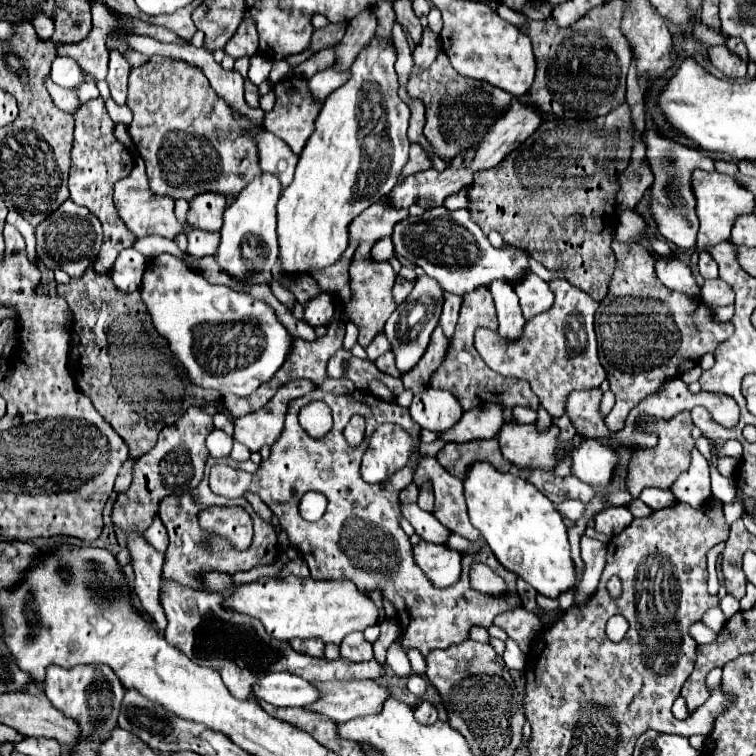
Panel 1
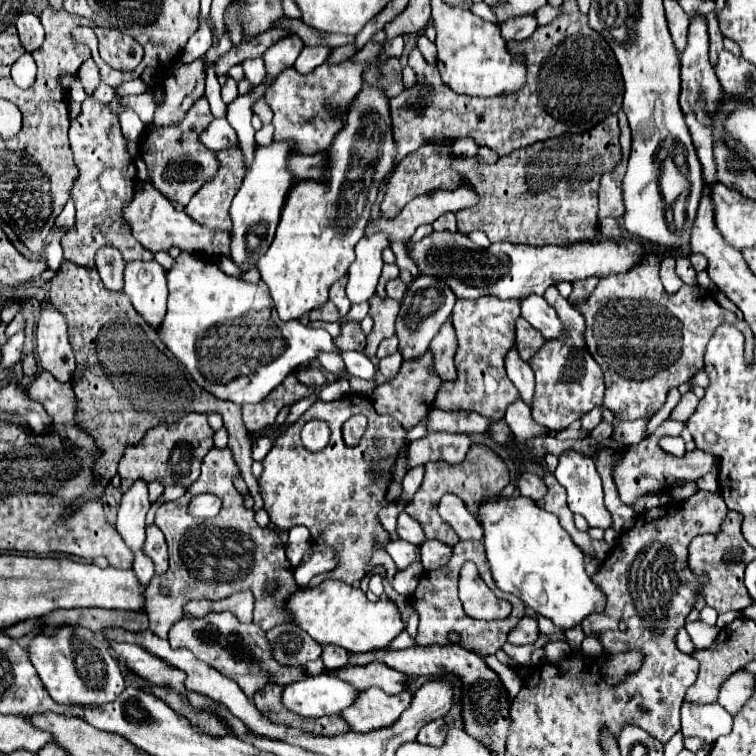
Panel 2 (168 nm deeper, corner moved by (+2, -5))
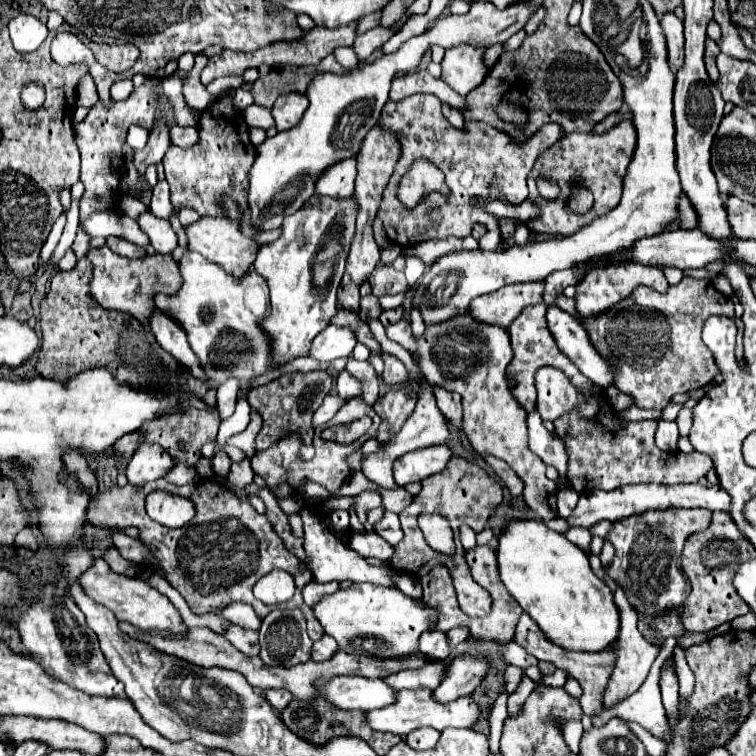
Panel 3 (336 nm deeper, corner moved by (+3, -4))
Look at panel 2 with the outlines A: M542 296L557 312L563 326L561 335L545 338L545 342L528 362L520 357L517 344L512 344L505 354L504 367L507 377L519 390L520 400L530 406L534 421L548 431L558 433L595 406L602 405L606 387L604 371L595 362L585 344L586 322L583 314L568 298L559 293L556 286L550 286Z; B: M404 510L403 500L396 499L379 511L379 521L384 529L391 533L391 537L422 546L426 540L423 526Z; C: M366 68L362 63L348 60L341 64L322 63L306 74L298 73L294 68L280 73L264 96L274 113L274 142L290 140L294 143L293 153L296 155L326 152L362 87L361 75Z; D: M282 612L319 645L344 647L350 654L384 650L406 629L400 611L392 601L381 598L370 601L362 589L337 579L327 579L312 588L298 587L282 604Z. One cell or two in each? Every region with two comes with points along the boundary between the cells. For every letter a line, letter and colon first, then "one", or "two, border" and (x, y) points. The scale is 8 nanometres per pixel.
A: two, border (528, 362), (527, 364), (534, 376), (534, 389), (530, 406)
B: two, border (403, 511), (397, 516), (396, 522), (396, 532), (400, 539)
C: one
D: one

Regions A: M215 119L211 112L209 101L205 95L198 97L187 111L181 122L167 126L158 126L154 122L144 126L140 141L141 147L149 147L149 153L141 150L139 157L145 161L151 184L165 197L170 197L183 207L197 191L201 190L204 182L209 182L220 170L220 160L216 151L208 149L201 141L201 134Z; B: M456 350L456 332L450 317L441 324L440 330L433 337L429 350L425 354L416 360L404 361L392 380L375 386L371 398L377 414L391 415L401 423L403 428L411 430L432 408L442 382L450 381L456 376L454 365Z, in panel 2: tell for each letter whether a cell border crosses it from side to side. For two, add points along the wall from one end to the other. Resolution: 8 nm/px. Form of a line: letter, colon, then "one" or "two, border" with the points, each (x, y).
A: one
B: two, border (429, 350), (433, 354), (433, 369), (442, 381)

